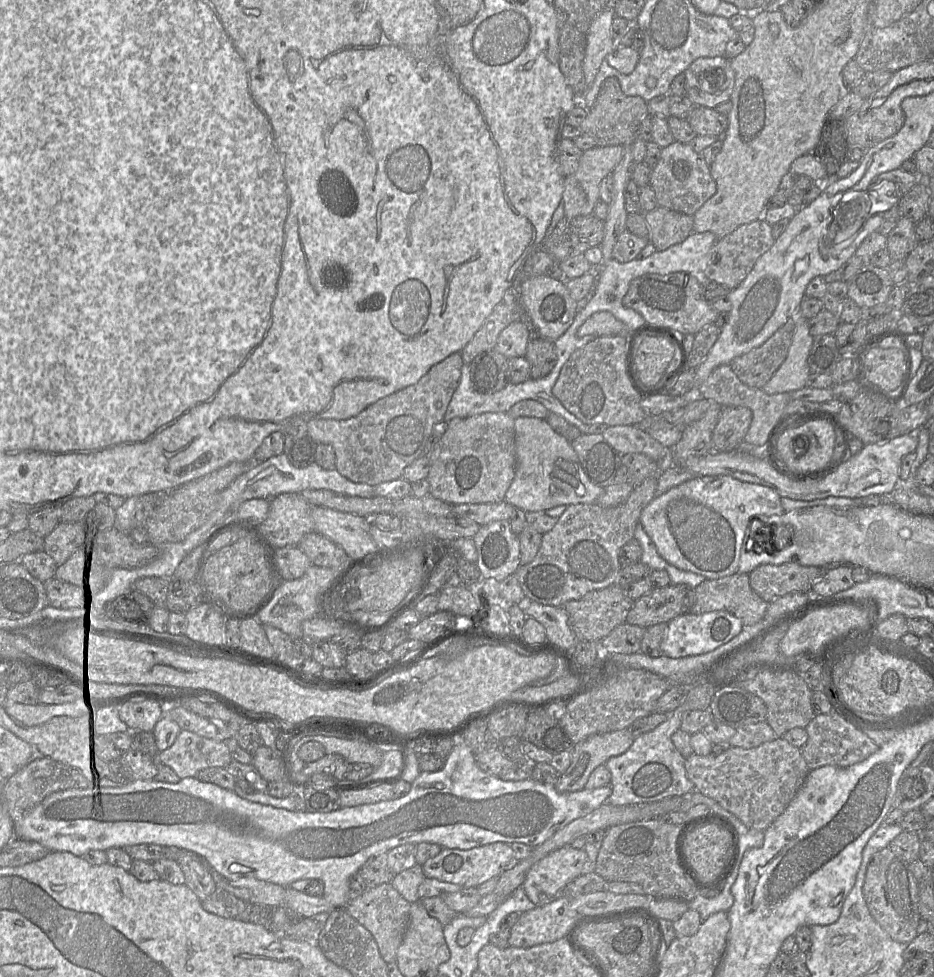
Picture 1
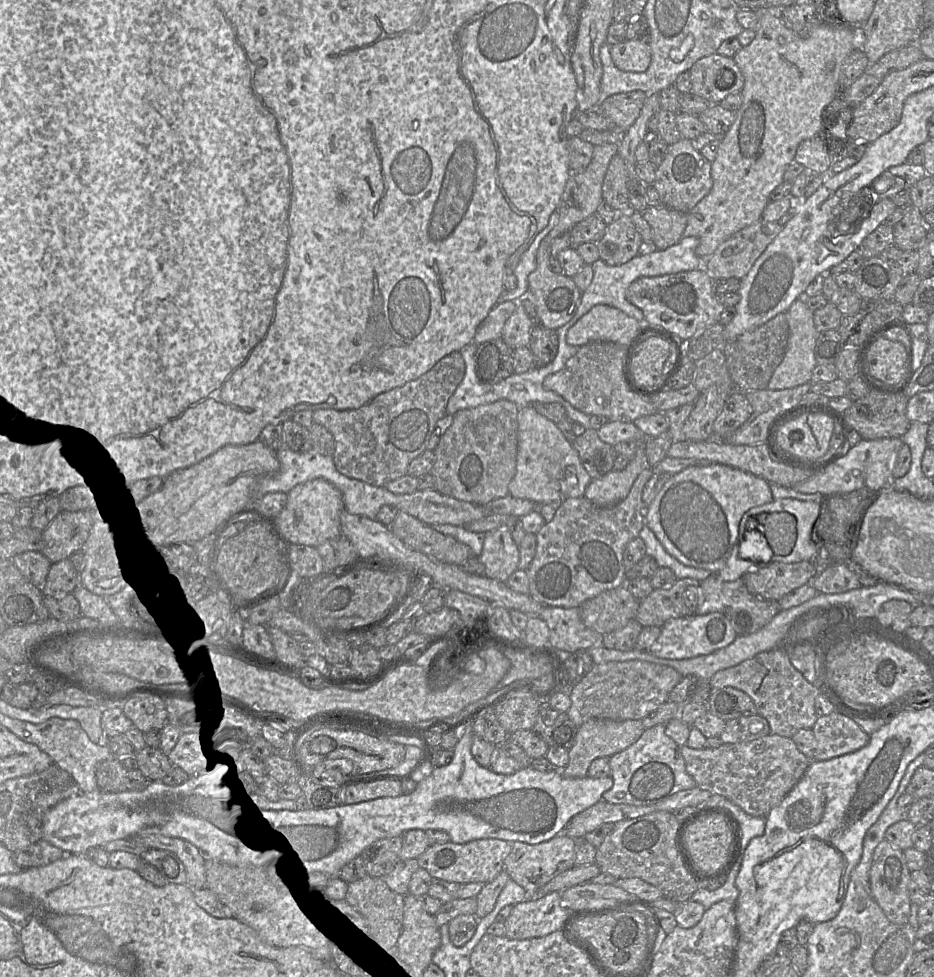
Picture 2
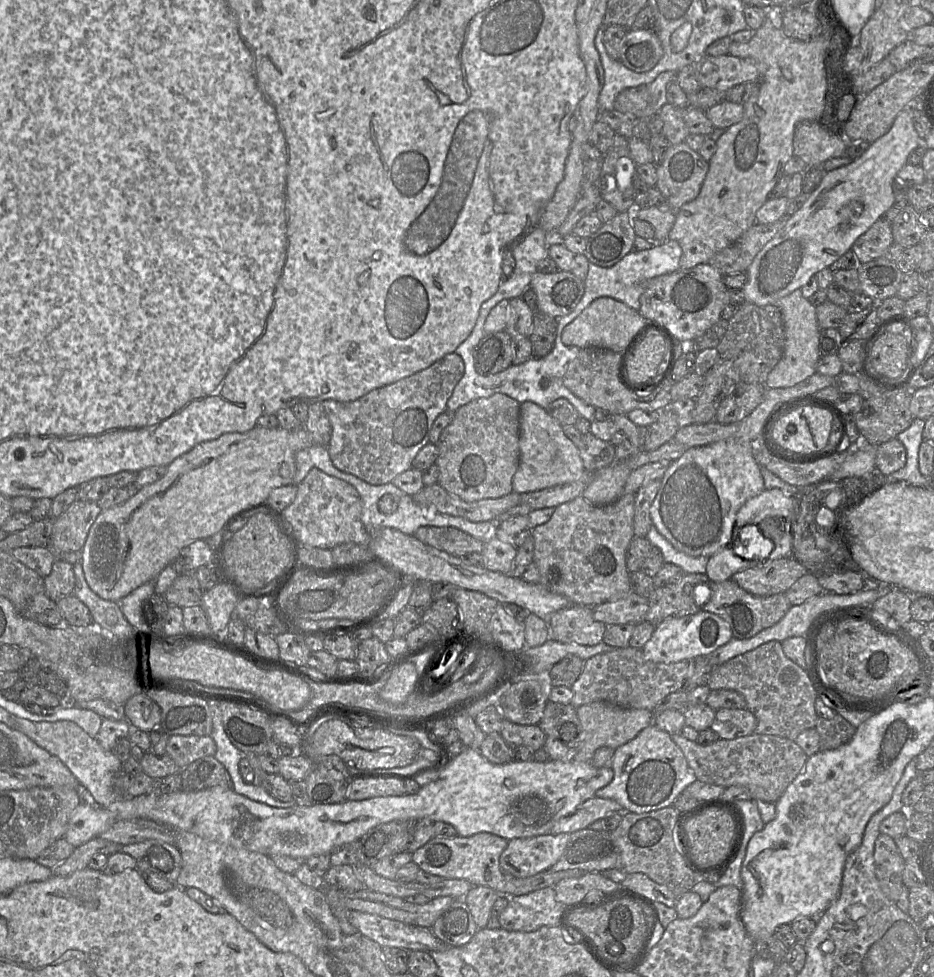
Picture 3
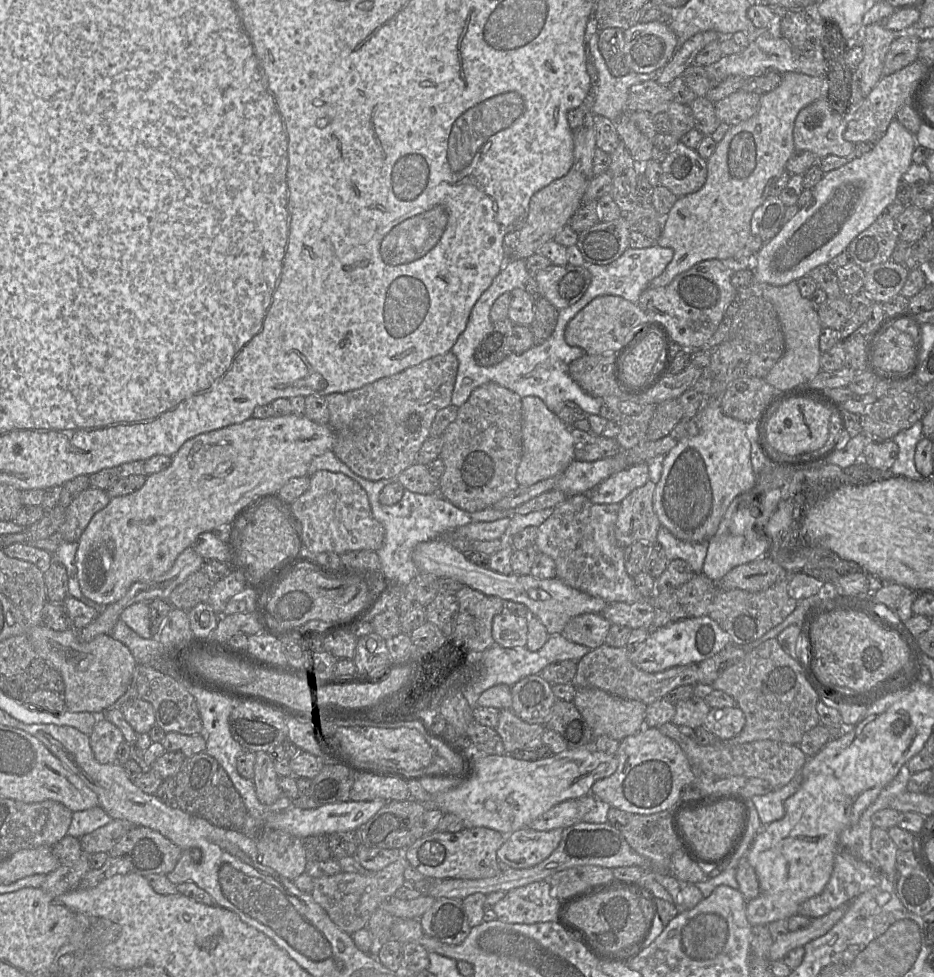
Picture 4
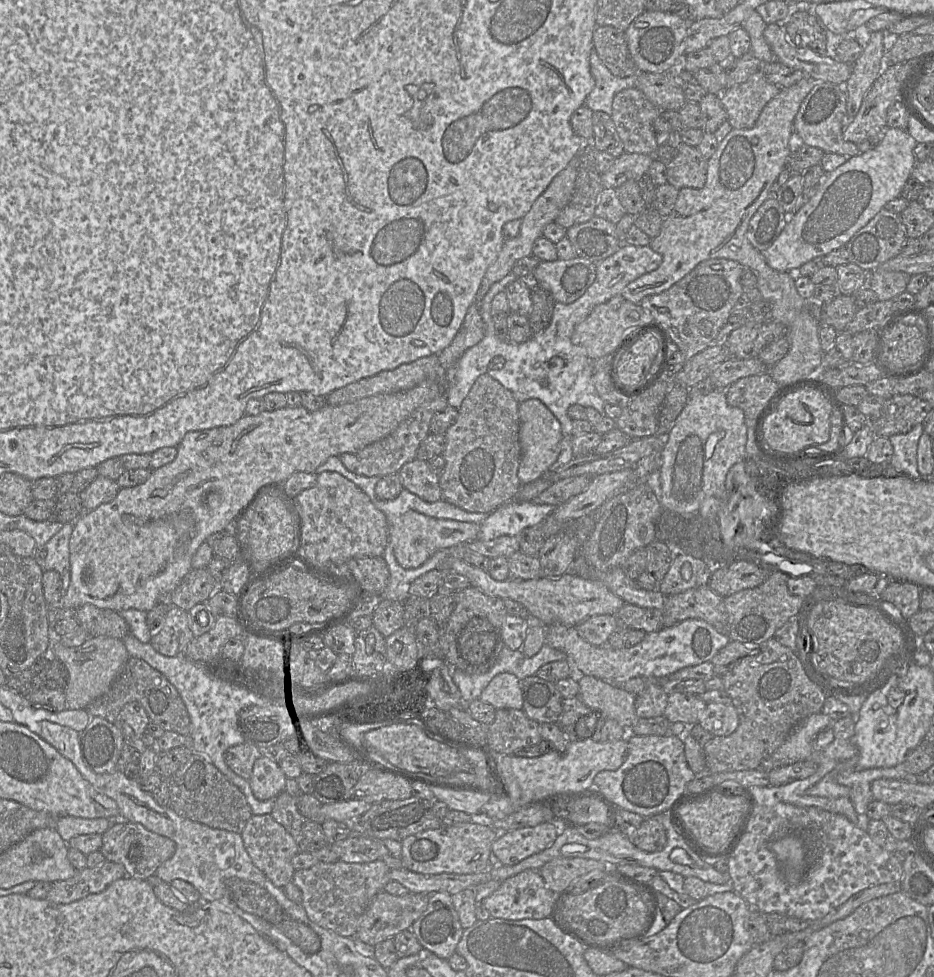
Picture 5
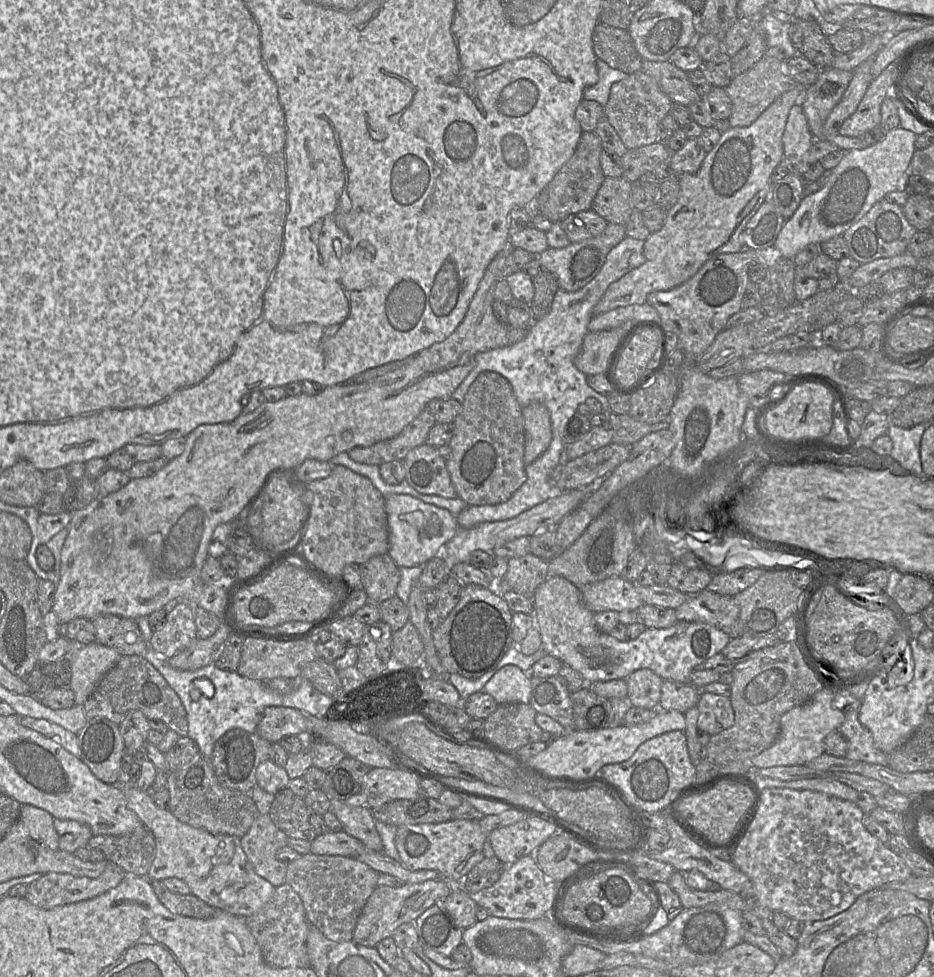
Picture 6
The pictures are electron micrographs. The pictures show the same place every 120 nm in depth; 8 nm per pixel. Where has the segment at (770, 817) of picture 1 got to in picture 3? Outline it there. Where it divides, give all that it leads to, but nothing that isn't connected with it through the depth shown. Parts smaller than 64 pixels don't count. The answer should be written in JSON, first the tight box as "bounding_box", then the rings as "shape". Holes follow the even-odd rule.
{"bounding_box":[671,733,808,803],"shape":[[[753,733],[733,740],[719,739],[708,745],[692,742],[681,734],[671,735],[671,738],[681,749],[697,780],[724,788],[744,786],[749,790],[750,800],[756,801],[776,803],[808,759],[795,741],[773,735]]]}

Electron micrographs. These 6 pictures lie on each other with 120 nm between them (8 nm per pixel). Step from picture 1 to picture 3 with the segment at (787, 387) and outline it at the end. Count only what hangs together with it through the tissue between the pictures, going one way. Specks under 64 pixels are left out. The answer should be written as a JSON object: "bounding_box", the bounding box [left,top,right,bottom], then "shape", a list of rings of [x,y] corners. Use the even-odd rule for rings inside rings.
{"bounding_box":[764,289,820,388],"shape":[[[796,289],[778,299],[774,305],[780,309],[782,315],[785,346],[780,361],[768,374],[764,385],[766,388],[786,388],[802,382],[816,372],[817,362],[820,359],[820,328],[817,322],[816,307],[803,297],[801,289]]]}

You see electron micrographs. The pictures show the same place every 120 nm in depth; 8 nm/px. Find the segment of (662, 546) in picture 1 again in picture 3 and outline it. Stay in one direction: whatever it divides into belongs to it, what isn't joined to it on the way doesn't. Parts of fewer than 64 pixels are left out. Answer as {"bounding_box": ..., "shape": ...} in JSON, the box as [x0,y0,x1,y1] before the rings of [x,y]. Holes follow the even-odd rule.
{"bounding_box":[650,439,764,557],"shape":[[[725,439],[704,446],[690,447],[680,458],[670,463],[650,506],[650,516],[653,525],[677,550],[690,556],[710,557],[731,544],[738,510],[747,500],[764,490],[760,466],[754,458],[754,442]]]}

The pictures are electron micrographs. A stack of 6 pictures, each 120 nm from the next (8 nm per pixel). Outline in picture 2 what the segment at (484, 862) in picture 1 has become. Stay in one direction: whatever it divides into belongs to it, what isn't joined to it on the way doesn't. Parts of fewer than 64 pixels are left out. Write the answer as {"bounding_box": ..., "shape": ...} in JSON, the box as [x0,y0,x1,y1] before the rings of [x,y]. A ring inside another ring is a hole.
{"bounding_box":[418,838,511,884],"shape":[[[487,838],[473,840],[465,844],[448,841],[443,844],[429,846],[418,858],[418,864],[432,878],[459,884],[493,881],[504,869],[504,861],[511,852],[511,844],[507,841]]]}

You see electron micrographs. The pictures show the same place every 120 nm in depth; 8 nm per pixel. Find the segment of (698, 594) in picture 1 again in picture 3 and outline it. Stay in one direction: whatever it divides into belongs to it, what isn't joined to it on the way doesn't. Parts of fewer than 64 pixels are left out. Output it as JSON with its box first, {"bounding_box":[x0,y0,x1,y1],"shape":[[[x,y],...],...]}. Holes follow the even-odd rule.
{"bounding_box":[701,579,791,639],"shape":[[[732,579],[706,584],[711,595],[706,604],[701,606],[703,611],[711,612],[725,620],[731,629],[733,638],[748,639],[779,622],[791,607],[785,593],[771,596],[756,596],[742,589]]]}

